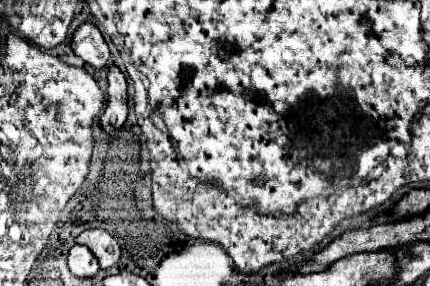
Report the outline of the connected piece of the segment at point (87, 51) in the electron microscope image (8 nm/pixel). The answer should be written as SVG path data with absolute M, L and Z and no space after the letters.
M84 22L72 38L72 50L76 56L80 56L86 64L94 68L104 68L110 60L108 44L104 42L100 30L92 22Z

